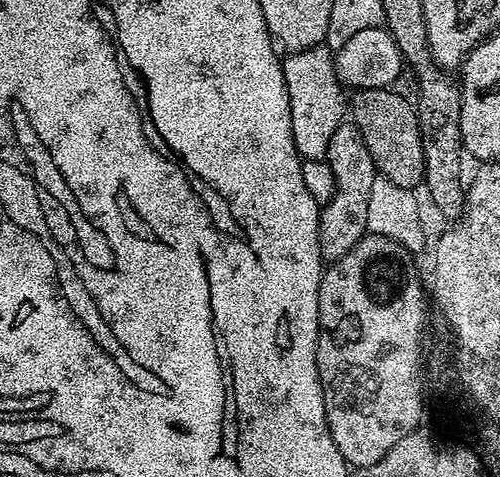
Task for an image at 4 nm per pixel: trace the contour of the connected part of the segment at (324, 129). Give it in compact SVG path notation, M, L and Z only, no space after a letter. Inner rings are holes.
M322 43L298 53L289 53L281 62L281 70L291 103L291 135L295 139L297 154L304 160L325 160L335 127L342 125L347 117L347 93L337 80L334 50Z

